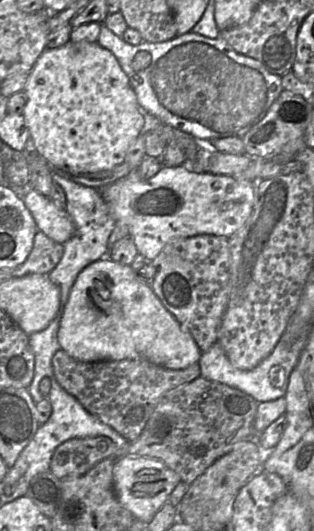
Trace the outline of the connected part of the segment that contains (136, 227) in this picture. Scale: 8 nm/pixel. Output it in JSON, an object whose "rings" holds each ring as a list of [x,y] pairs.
{"rings":[[[145,131],[132,143],[125,157],[131,171],[125,177],[102,190],[111,215],[124,222],[137,251],[152,261],[168,242],[196,235],[229,238],[251,216],[255,206],[256,183],[237,180],[231,176],[194,172],[191,168],[162,166],[152,178],[142,180],[138,175],[145,154]]]}

